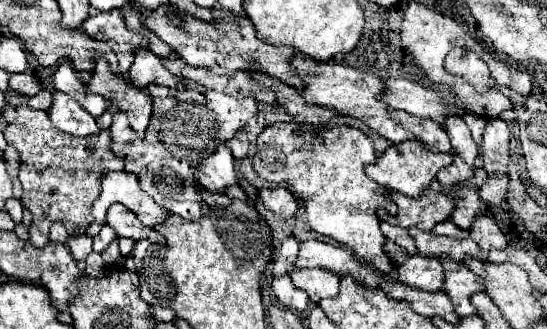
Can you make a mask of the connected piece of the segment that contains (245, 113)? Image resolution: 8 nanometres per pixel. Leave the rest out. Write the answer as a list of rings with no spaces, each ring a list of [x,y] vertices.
[[[183,79],[183,83],[183,91],[159,85],[147,87],[147,93],[153,97],[153,115],[145,139],[139,139],[135,131],[131,131],[127,115],[115,111],[111,123],[111,149],[125,161],[125,171],[137,175],[141,189],[149,193],[157,205],[187,221],[197,221],[201,217],[201,197],[195,187],[195,167],[201,157],[211,155],[215,143],[225,143],[235,135],[235,131],[245,127],[245,123],[257,113],[257,101],[251,97],[229,97],[225,93],[205,89],[189,79]]]

